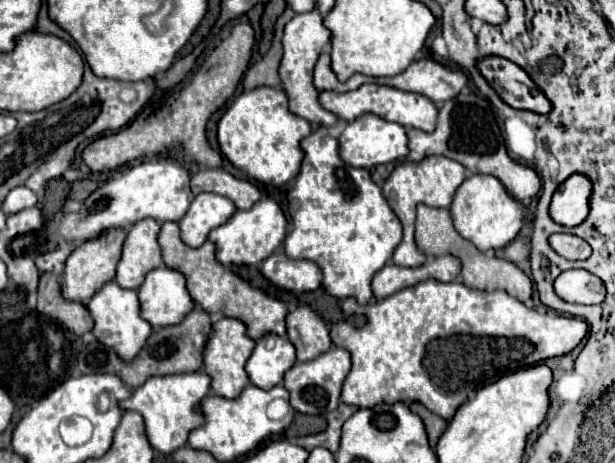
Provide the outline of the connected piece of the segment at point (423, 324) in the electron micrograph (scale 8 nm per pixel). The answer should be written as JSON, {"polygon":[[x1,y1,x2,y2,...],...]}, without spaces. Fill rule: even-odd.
{"polygon":[[423,280,415,286,409,286,409,288,403,288,399,292,395,292,393,296,387,296,383,298,381,302,379,300,373,300,369,302,365,308,355,300,355,298,347,298,343,300,343,314,345,318,341,322,337,322,333,328,331,328,331,340,335,346,341,346,345,350,351,352,351,360,353,360,353,366,351,366,351,372,347,374,345,382,343,382,343,390,341,390,341,402,345,404,351,404,351,406,357,406,357,408,371,408,375,404,393,404,393,402,407,402,407,400,417,400,421,402,427,410,439,414,441,418,445,420,451,420,457,412,457,408,469,400,473,396,473,392,477,392,481,386,485,384,491,384,491,382,497,382,501,376,505,374,513,374,517,370,525,370,525,368,531,368,535,366,537,362,541,360,547,360,547,358,553,358,553,356,563,356,563,354,569,354,587,334,587,324,581,320,581,318,573,318,573,316,563,316,563,314,557,314,555,310,549,310,545,314,539,314,537,310,533,308,527,308,523,302,519,302,515,296,507,294,505,290,475,290,475,288,469,288,465,286,463,282,439,282,439,280]]}

